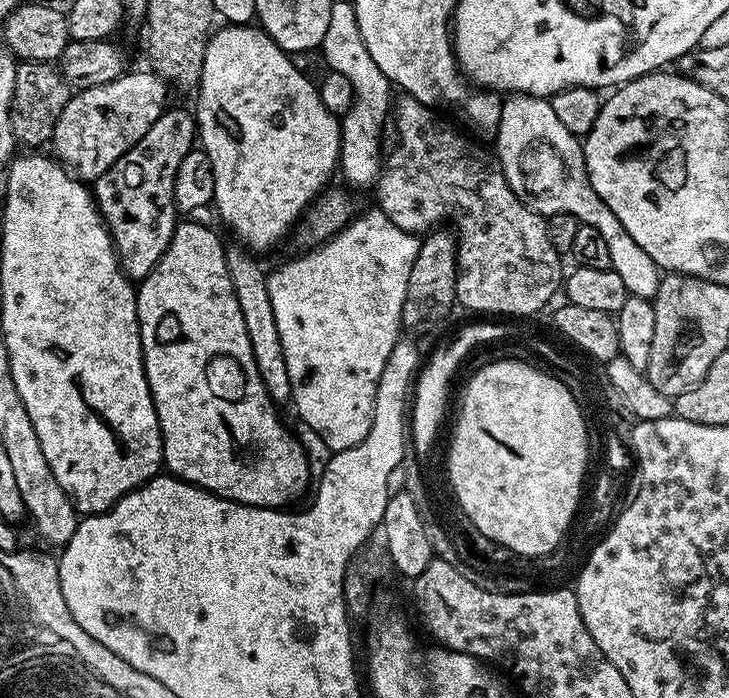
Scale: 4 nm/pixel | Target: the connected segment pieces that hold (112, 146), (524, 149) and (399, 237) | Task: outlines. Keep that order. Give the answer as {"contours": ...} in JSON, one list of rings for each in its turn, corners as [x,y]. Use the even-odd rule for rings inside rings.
{"contours":[[[[151,70],[132,71],[125,71],[114,82],[79,89],[66,102],[66,110],[62,110],[54,126],[50,144],[56,147],[55,159],[73,176],[88,178],[88,175],[93,175],[92,155],[112,158],[125,148],[133,148],[166,110],[170,88],[164,79]],[[120,111],[124,113],[116,116],[116,112]]],[[[512,94],[504,100],[502,106],[502,122],[494,137],[494,155],[504,171],[510,190],[530,210],[542,217],[554,214],[574,214],[581,224],[594,226],[606,238],[606,246],[610,246],[610,262],[612,269],[626,282],[626,290],[633,296],[655,297],[662,279],[661,269],[638,246],[630,234],[626,234],[626,226],[614,218],[614,210],[594,194],[594,186],[590,186],[590,178],[586,174],[584,161],[584,145],[581,137],[570,134],[566,126],[554,114],[551,99],[543,96],[526,96]]],[[[373,210],[360,212],[332,239],[268,272],[274,322],[278,322],[278,338],[282,338],[286,372],[290,374],[291,407],[296,407],[301,422],[328,447],[329,453],[358,446],[370,430],[378,378],[382,378],[386,360],[401,339],[402,302],[406,282],[410,282],[410,266],[414,266],[419,249],[420,240],[413,233],[394,226],[384,212]]]]}

